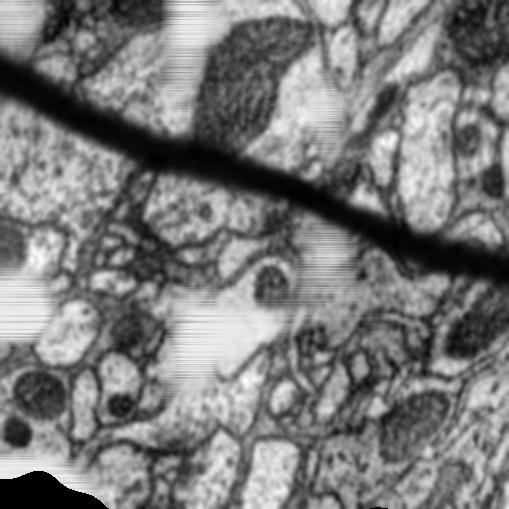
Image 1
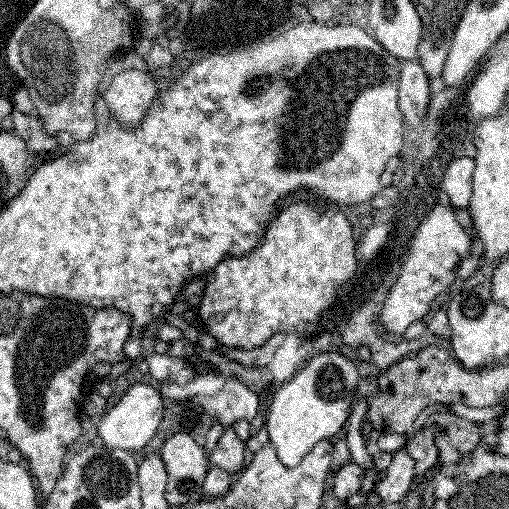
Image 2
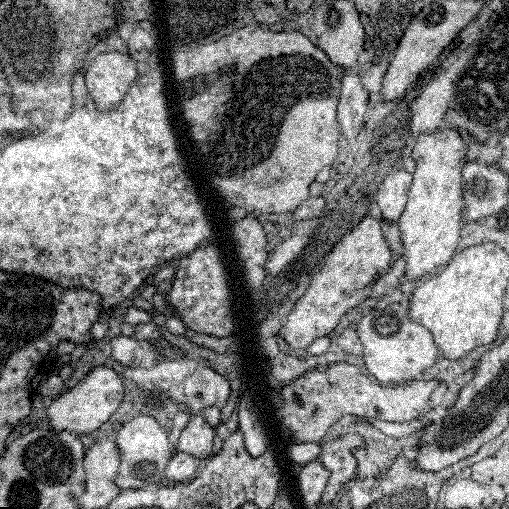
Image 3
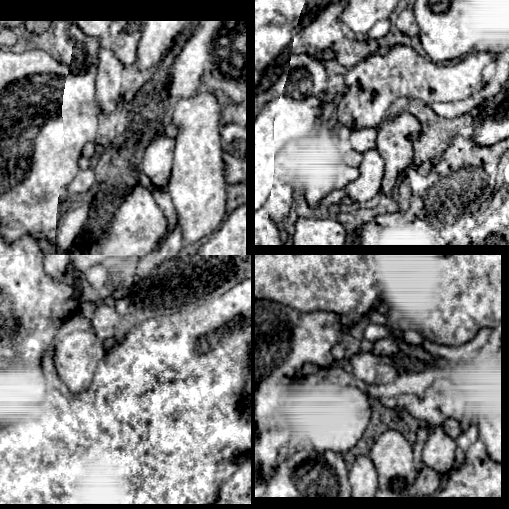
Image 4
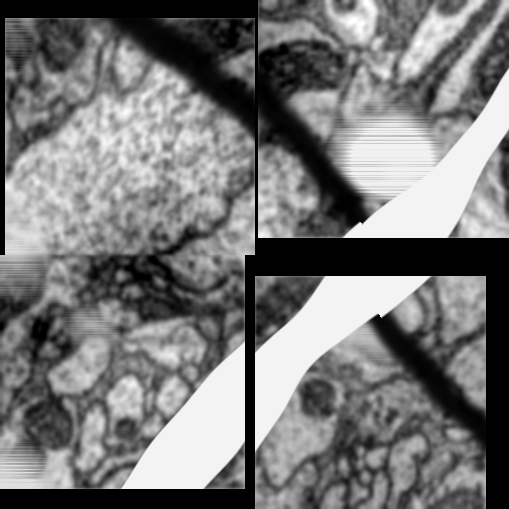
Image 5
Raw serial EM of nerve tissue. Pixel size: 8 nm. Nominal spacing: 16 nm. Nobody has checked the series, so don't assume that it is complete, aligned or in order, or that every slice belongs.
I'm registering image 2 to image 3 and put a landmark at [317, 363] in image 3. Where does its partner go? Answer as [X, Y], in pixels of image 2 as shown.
[410, 349]

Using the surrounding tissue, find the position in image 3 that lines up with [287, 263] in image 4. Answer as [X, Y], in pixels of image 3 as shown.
[51, 239]

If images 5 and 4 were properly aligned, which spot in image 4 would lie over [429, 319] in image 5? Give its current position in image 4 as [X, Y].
[169, 223]

